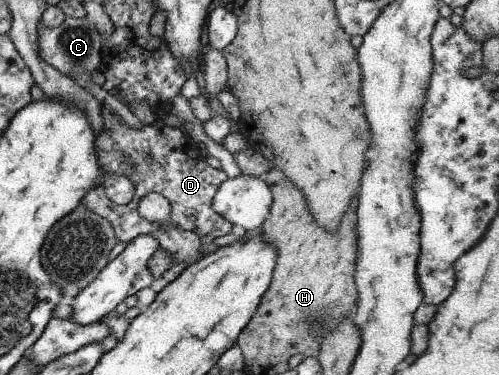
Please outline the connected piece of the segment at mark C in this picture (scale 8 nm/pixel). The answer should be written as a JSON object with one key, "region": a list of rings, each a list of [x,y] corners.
{"region":[[[86,17],[65,18],[58,26],[48,28],[39,23],[36,28],[36,46],[38,46],[38,56],[40,60],[55,68],[56,72],[68,76],[70,80],[84,78],[92,74],[94,70],[100,69],[101,61],[101,40],[94,24]]]}

